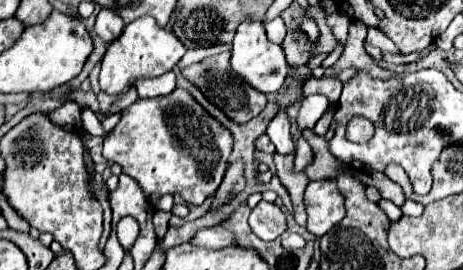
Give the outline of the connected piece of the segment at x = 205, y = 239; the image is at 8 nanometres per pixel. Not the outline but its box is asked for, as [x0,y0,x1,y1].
[191,227,237,249]

